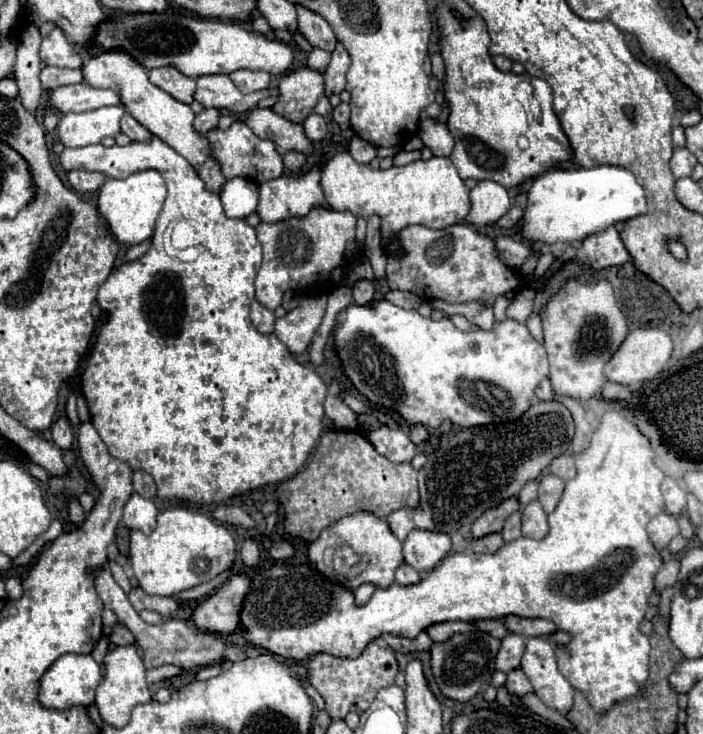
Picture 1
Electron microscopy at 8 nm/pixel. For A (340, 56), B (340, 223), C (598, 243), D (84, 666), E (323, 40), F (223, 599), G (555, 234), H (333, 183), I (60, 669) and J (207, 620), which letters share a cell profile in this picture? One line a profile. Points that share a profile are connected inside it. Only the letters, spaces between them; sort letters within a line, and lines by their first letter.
A
B
C
D I
E
F J
G
H

